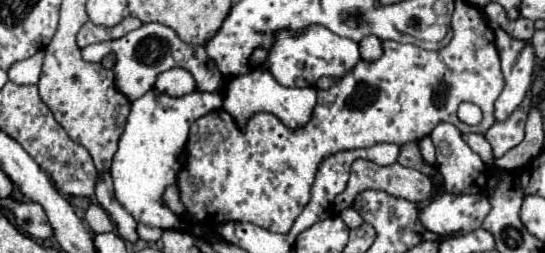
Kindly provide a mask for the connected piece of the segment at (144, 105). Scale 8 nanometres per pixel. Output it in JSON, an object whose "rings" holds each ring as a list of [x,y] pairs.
{"rings":[[[152,89],[140,99],[132,101],[132,111],[128,115],[126,129],[120,137],[120,145],[114,155],[110,177],[114,181],[116,199],[138,223],[158,229],[186,229],[186,223],[164,205],[162,195],[166,187],[176,185],[178,169],[182,169],[178,155],[186,147],[190,125],[198,117],[218,111],[220,107],[220,93],[200,91],[194,91],[184,97],[170,97],[166,93],[158,93],[156,89]]]}

